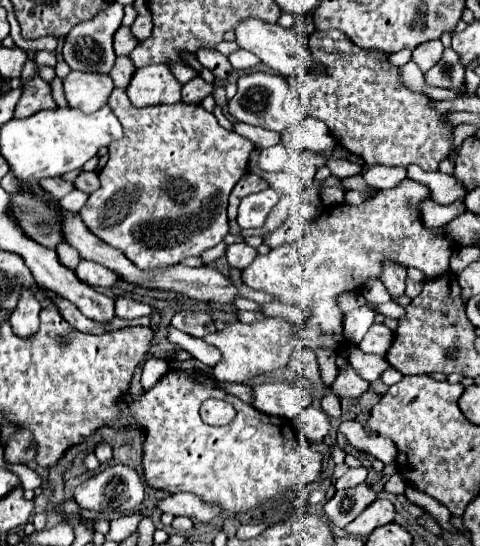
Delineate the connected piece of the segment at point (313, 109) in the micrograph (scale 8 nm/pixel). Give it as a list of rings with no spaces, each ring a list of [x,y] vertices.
[[[314,30],[308,36],[308,46],[312,50],[312,56],[324,64],[324,72],[312,72],[308,76],[296,78],[296,90],[300,94],[300,100],[308,112],[308,116],[314,116],[322,120],[330,134],[338,140],[342,148],[348,152],[360,156],[364,160],[362,169],[358,175],[363,174],[372,166],[408,166],[418,164],[424,170],[438,170],[440,160],[448,158],[452,152],[452,128],[442,124],[442,114],[428,108],[430,98],[424,94],[416,94],[406,90],[398,80],[398,68],[388,64],[388,54],[382,52],[368,52],[364,48],[356,48],[348,36],[340,30]]]

